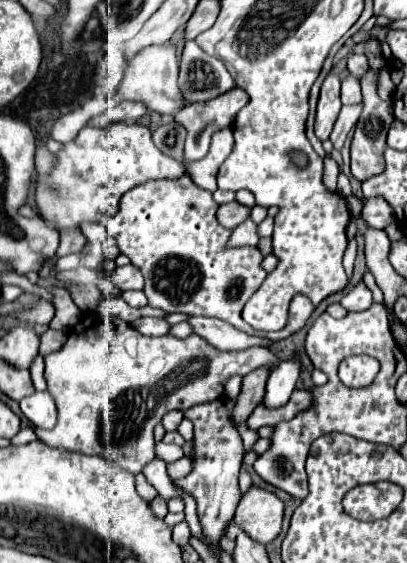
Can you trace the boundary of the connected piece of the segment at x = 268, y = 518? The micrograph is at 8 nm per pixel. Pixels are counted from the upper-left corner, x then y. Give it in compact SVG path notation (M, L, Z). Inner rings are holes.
M252 485L240 497L234 523L254 541L266 545L278 537L282 529L282 515L284 503L274 493Z

